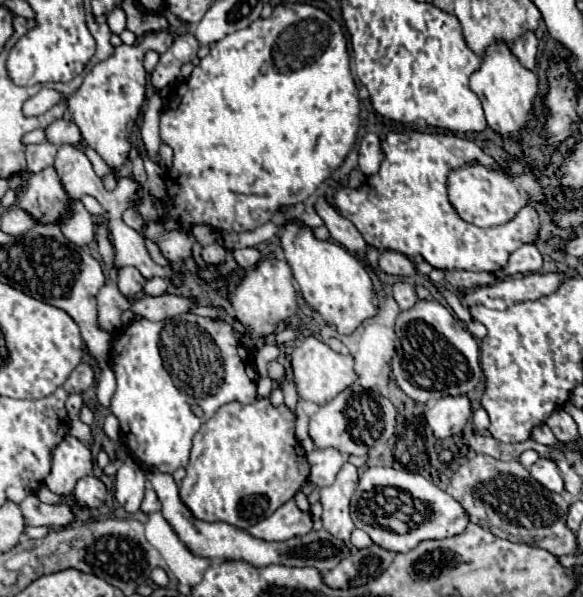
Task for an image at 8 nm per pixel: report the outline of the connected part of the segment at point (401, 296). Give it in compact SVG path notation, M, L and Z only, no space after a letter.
M399 282L399 284L393 286L393 298L395 298L395 302L399 304L401 310L411 310L415 306L415 302L417 302L413 286L405 284L405 282Z

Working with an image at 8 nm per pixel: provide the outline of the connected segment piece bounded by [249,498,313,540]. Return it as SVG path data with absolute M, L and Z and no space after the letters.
M287 500L283 506L279 506L269 518L257 522L249 534L255 538L277 538L277 540L289 540L295 536L305 536L313 530L313 520L309 512L303 512L297 508L295 500Z

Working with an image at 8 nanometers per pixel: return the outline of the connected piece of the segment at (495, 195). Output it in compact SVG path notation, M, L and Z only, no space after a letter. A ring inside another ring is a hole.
M517 160L509 164L503 174L491 172L483 166L463 166L449 174L449 200L465 222L475 226L495 226L511 220L515 212L533 200L543 200L543 190L533 174L525 172L525 164Z

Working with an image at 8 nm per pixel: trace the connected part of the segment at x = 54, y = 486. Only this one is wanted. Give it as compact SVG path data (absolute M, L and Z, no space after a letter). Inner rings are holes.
M65 436L63 444L55 448L51 476L47 476L47 488L59 496L69 496L75 480L93 472L95 458L87 444L73 436Z

